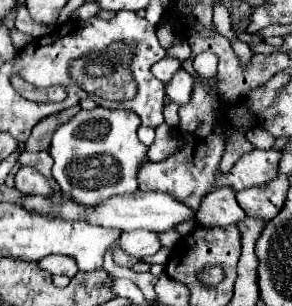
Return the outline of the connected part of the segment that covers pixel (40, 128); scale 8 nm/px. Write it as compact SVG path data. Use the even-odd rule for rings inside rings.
M74 105L70 109L64 109L64 111L60 111L60 113L52 115L52 117L46 117L44 121L40 121L32 129L32 135L28 137L24 151L44 151L44 149L48 149L50 147L50 141L52 141L52 135L58 129L58 125L70 121L70 117L76 115L78 111L80 111L80 107Z

